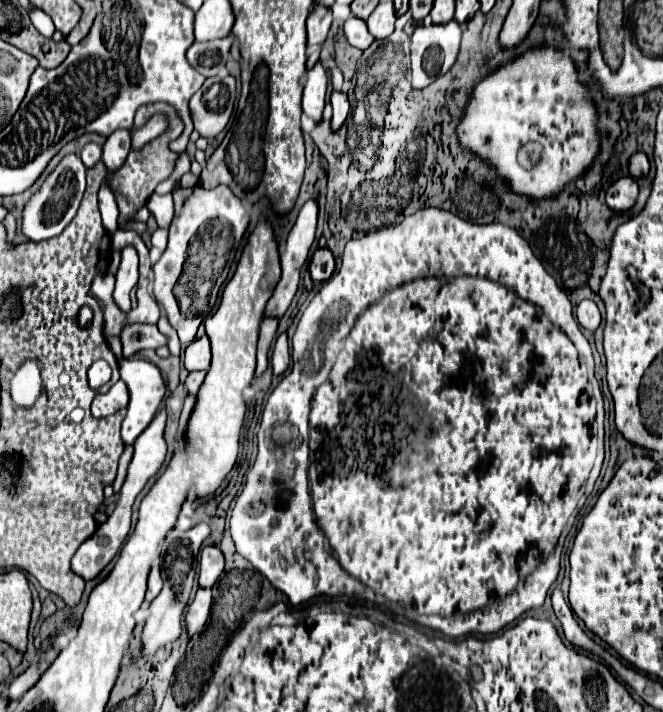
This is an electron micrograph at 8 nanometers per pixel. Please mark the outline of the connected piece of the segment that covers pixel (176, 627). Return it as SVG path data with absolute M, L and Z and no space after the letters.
M191 570L183 582L183 592L177 594L173 584L167 580L159 596L151 602L149 606L149 618L145 620L143 632L141 632L141 644L143 656L153 656L161 646L167 642L179 640L183 632L183 616L185 616L185 606L189 600L191 584L193 584L195 572Z

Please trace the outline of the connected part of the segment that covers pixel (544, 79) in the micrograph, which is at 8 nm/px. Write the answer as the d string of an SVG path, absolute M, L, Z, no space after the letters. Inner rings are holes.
M545 44L525 50L519 58L497 66L477 80L457 122L455 136L461 150L493 168L495 176L509 184L513 194L537 202L559 196L567 184L583 178L593 168L601 150L597 118L597 104L591 90L579 82L579 68L573 56L553 48L553 44ZM527 140L543 146L541 160L531 170L521 168L517 162L517 152Z

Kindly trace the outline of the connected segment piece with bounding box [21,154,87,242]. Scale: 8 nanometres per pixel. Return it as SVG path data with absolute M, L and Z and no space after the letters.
M65 156L61 160L61 164L53 170L53 174L43 182L41 190L31 198L31 202L25 206L23 212L23 222L21 222L21 230L23 234L33 240L33 242L41 242L53 236L59 236L65 226L69 224L69 220L73 220L75 212L81 206L83 200L83 192L85 192L85 166L79 156Z

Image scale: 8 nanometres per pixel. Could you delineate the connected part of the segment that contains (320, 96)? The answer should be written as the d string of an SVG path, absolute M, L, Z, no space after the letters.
M317 62L313 70L309 70L309 80L303 90L303 112L315 122L321 124L323 120L323 106L325 106L325 90L327 90L327 70Z

